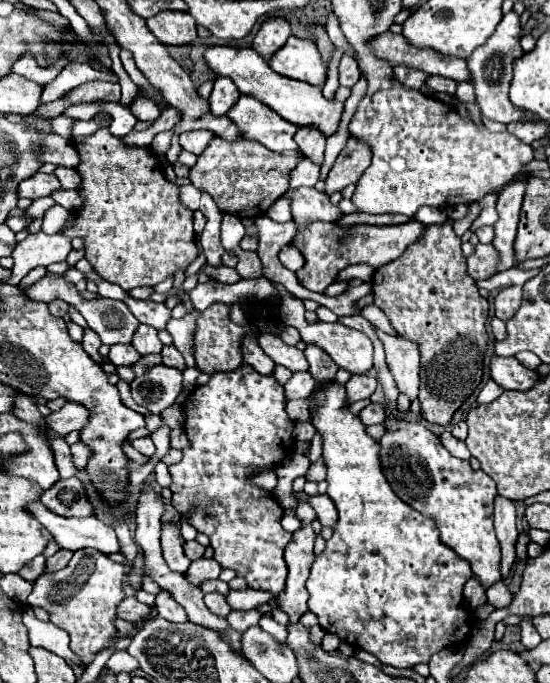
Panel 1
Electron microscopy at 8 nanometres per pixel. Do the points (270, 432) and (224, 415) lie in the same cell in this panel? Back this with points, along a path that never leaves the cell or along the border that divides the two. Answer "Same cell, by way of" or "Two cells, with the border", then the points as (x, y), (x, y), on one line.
Same cell, by way of (270, 430)

